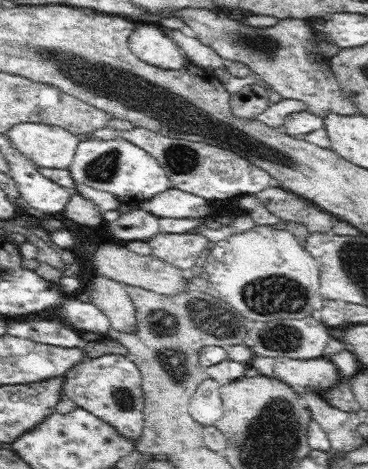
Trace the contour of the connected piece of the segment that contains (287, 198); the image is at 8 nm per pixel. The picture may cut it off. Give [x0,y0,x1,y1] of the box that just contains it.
[255,186,337,233]

